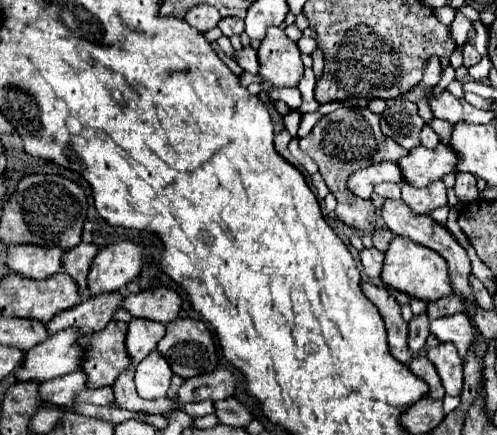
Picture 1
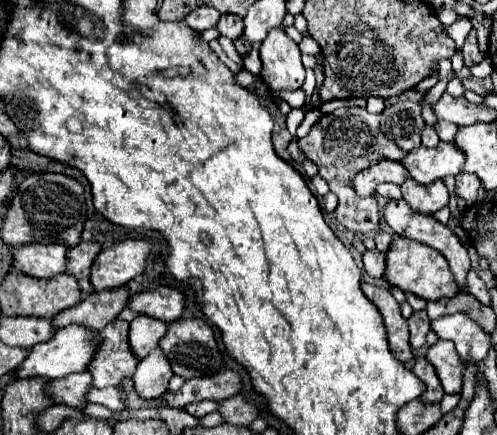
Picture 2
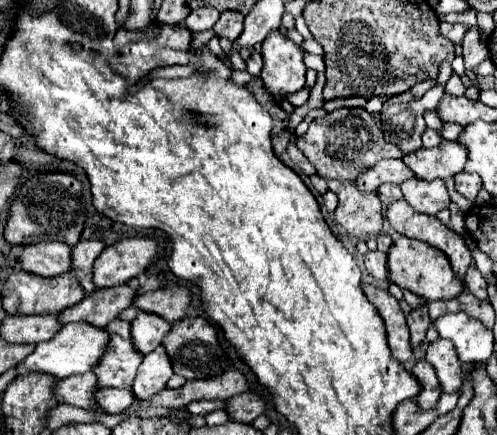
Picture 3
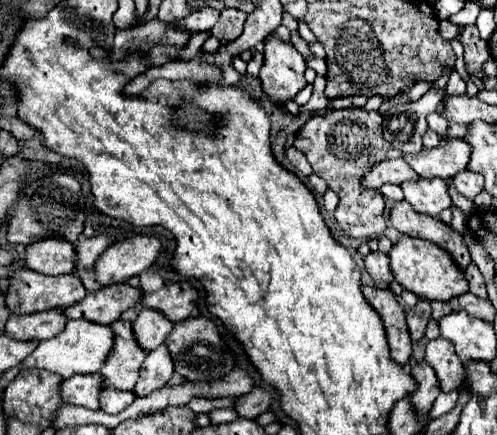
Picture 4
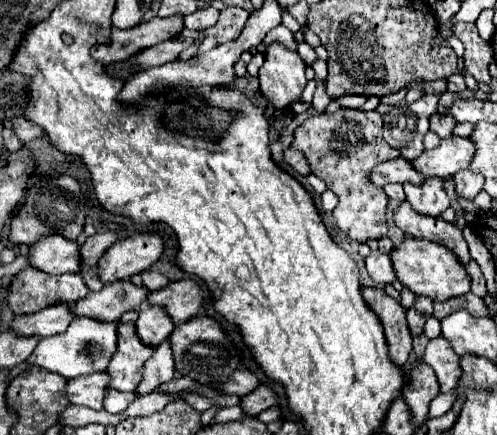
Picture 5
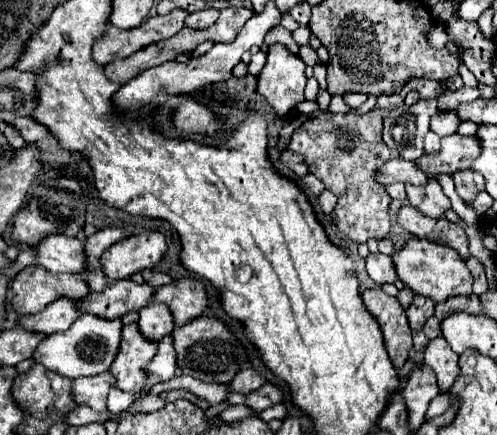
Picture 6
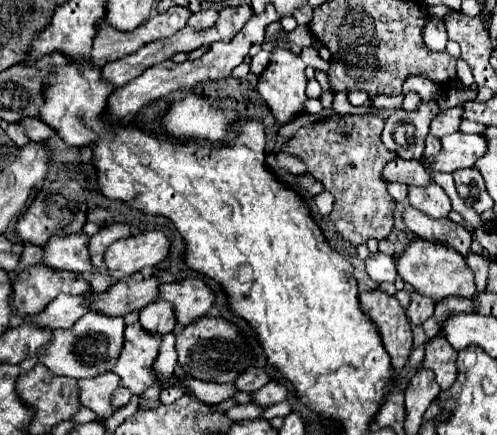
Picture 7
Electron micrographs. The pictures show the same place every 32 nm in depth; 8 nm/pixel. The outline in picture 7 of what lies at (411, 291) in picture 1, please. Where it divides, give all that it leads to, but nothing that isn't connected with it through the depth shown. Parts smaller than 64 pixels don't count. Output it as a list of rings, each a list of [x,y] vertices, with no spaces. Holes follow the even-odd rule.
[[[412,240],[402,256],[396,258],[398,276],[408,282],[416,292],[430,296],[434,302],[440,302],[448,296],[464,296],[472,298],[476,294],[474,288],[474,274],[466,268],[466,260],[452,248],[428,240]]]

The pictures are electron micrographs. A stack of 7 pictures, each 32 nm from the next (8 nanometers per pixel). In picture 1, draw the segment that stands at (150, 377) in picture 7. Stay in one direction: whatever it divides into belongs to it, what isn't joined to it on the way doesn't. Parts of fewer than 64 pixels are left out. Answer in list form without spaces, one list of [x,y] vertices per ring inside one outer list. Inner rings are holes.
[[[110,322],[102,332],[84,338],[84,348],[88,348],[88,356],[84,356],[84,374],[88,378],[88,388],[112,386],[116,376],[130,364],[124,350],[124,336],[126,324]]]

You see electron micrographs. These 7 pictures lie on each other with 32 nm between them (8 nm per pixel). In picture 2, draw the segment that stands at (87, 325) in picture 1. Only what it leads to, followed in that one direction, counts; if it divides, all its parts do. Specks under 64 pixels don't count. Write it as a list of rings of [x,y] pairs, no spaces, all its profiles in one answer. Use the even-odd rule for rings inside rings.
[[[126,288],[94,292],[80,304],[56,314],[52,318],[54,328],[58,330],[68,324],[80,324],[92,332],[100,332],[124,308],[124,304],[128,302],[128,296],[130,296],[130,292]]]

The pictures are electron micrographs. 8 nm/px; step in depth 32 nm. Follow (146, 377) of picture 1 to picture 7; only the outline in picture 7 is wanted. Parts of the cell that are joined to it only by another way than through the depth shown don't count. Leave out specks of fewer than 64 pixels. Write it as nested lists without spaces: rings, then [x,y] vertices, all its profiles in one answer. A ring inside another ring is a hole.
[[[166,334],[160,344],[160,352],[156,362],[152,364],[152,370],[156,370],[156,380],[166,380],[174,376],[174,366],[176,366],[176,350],[174,350],[174,334]]]

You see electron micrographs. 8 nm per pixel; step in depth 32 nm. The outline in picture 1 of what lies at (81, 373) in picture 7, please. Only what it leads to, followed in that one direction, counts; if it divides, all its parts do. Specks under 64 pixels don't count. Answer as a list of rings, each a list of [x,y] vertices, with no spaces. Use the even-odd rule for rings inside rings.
[[[66,328],[42,344],[36,344],[26,352],[22,364],[16,368],[16,380],[44,382],[80,370],[84,360],[84,350],[78,346],[80,338],[82,334],[78,330]]]

